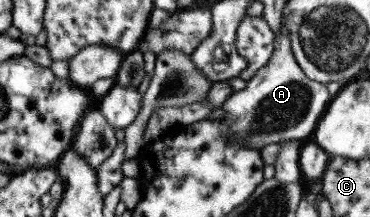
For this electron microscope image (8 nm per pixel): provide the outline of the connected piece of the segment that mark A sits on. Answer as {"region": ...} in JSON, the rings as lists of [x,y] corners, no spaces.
{"region":[[[281,24],[279,31],[274,37],[273,52],[265,66],[253,73],[243,89],[231,93],[222,102],[225,114],[220,120],[225,130],[222,134],[225,143],[259,150],[271,143],[309,140],[318,117],[332,99],[325,84],[309,80],[295,62],[287,28]]]}

